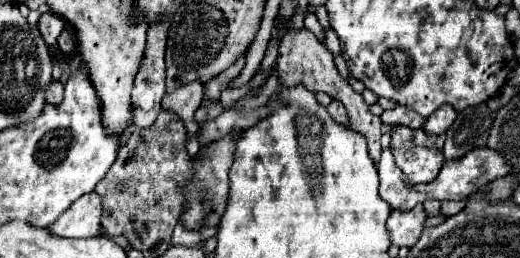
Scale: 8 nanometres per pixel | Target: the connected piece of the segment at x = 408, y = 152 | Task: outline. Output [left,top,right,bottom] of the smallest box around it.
[392,127,444,185]

